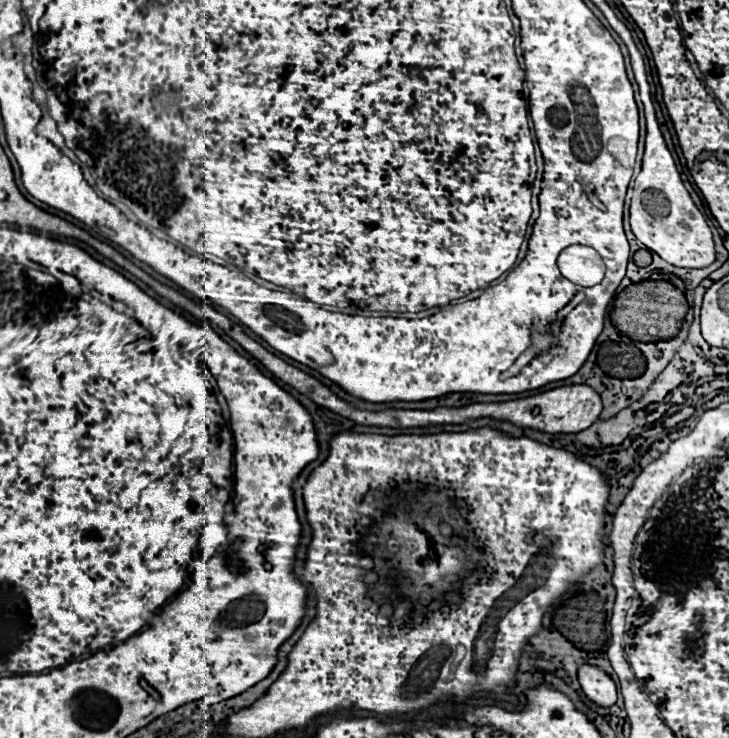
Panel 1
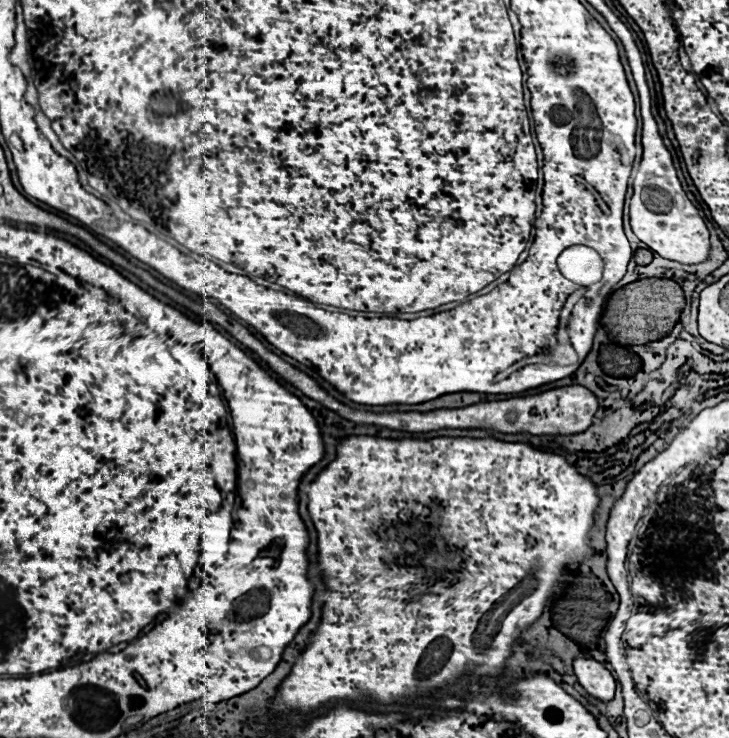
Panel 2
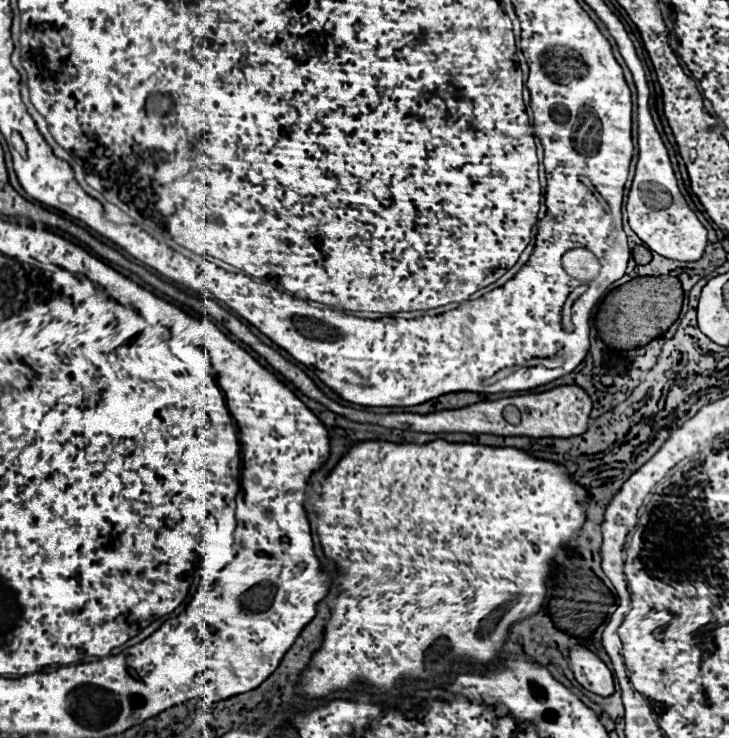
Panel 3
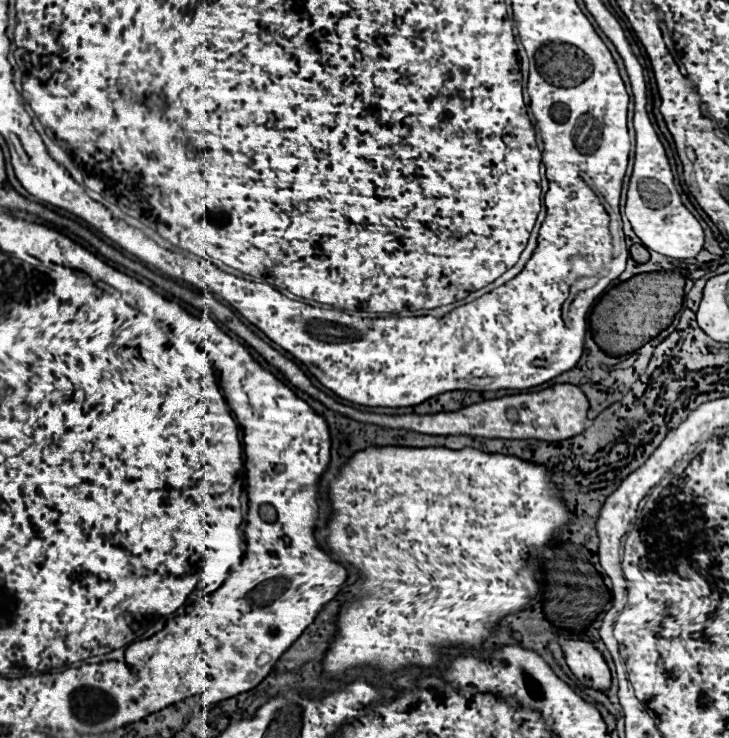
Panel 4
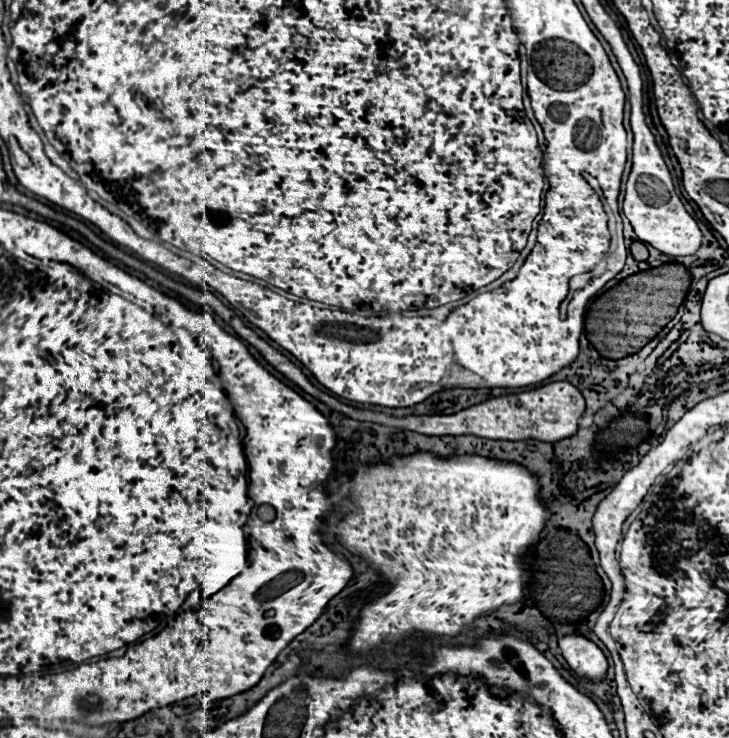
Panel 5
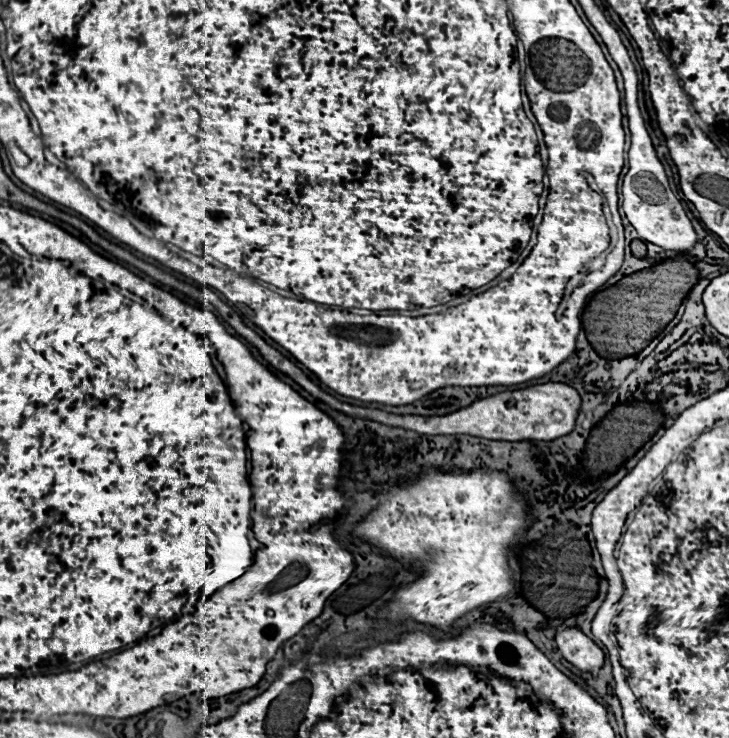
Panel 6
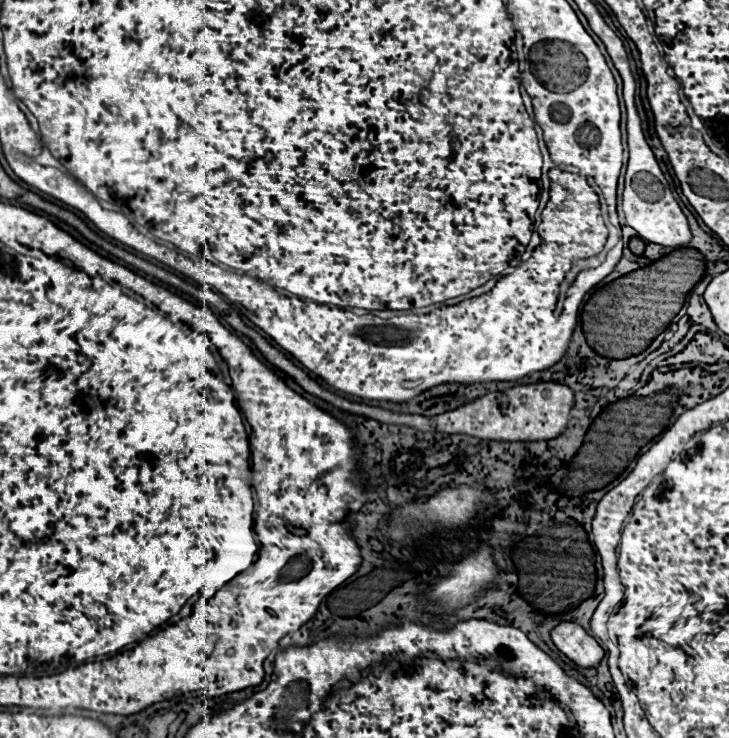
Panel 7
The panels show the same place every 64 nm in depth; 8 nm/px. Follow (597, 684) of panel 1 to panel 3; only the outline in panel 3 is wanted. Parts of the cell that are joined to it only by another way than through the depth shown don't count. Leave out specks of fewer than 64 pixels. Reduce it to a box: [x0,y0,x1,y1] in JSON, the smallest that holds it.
[568,644,614,696]

